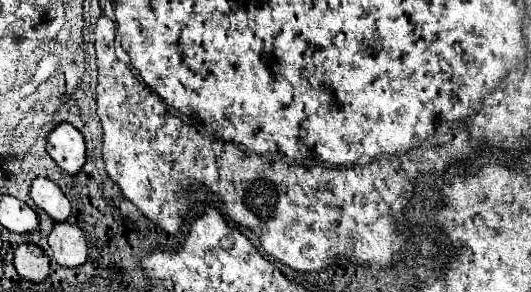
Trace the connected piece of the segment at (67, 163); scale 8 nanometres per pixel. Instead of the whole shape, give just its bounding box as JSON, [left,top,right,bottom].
[46,122,84,174]

